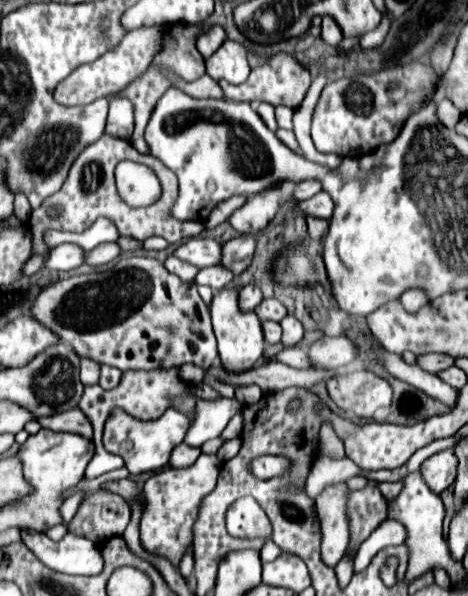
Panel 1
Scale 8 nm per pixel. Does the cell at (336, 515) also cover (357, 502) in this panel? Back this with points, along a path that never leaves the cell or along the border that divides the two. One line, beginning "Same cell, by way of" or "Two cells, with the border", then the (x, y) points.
Two cells, with the border (345, 554), (349, 542), (351, 541), (351, 533), (348, 529), (348, 520), (346, 517), (346, 505), (351, 491)

